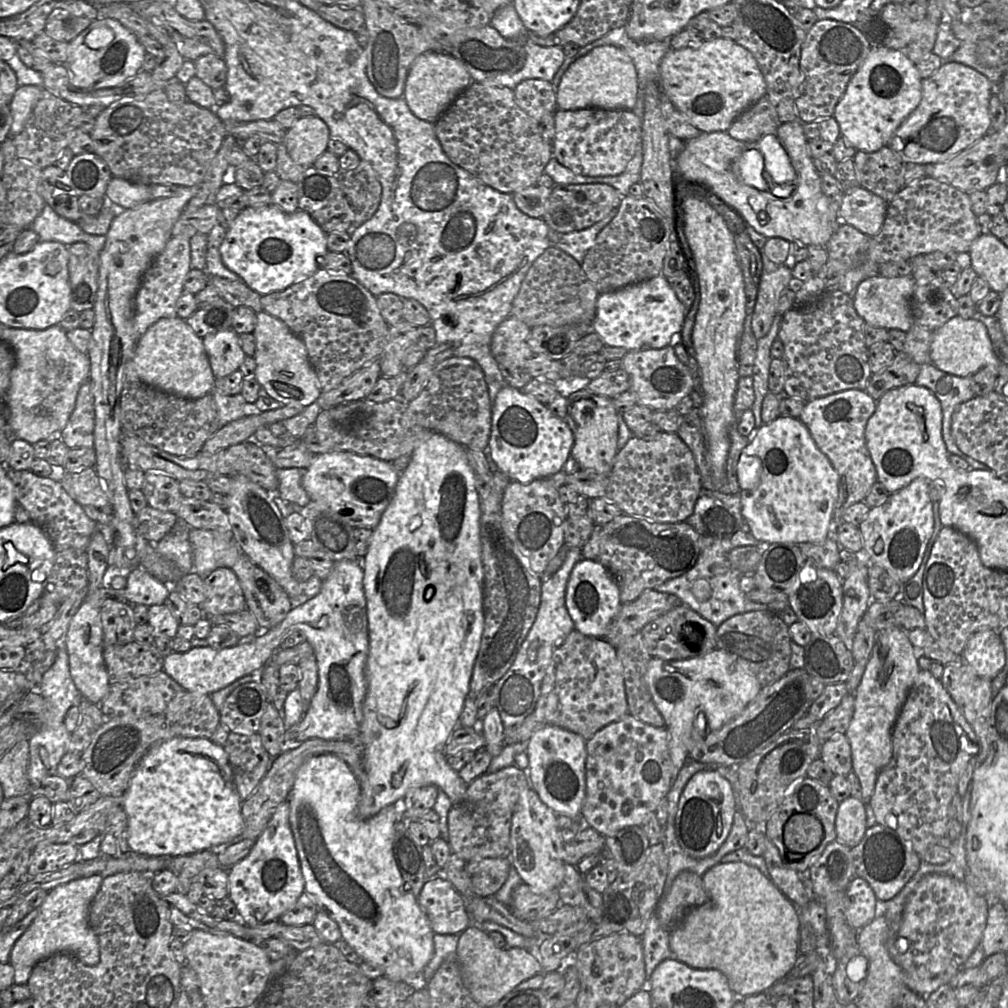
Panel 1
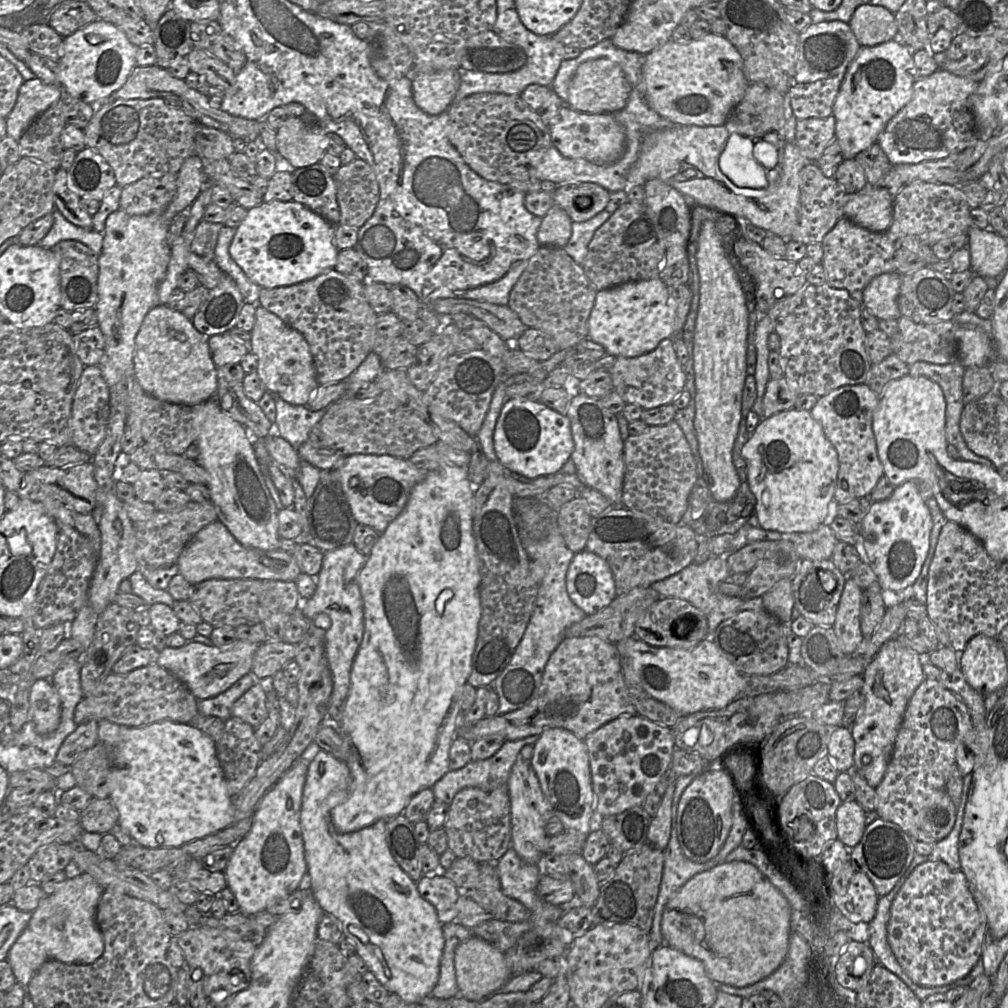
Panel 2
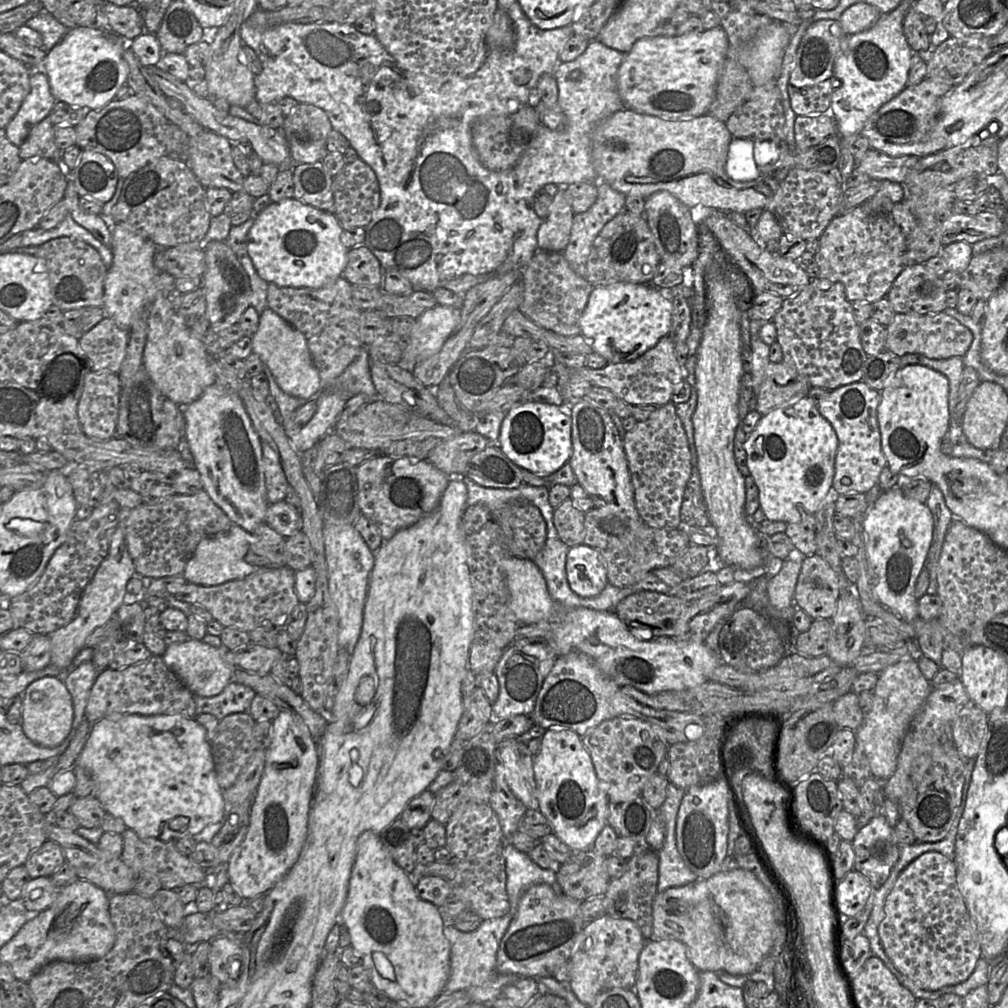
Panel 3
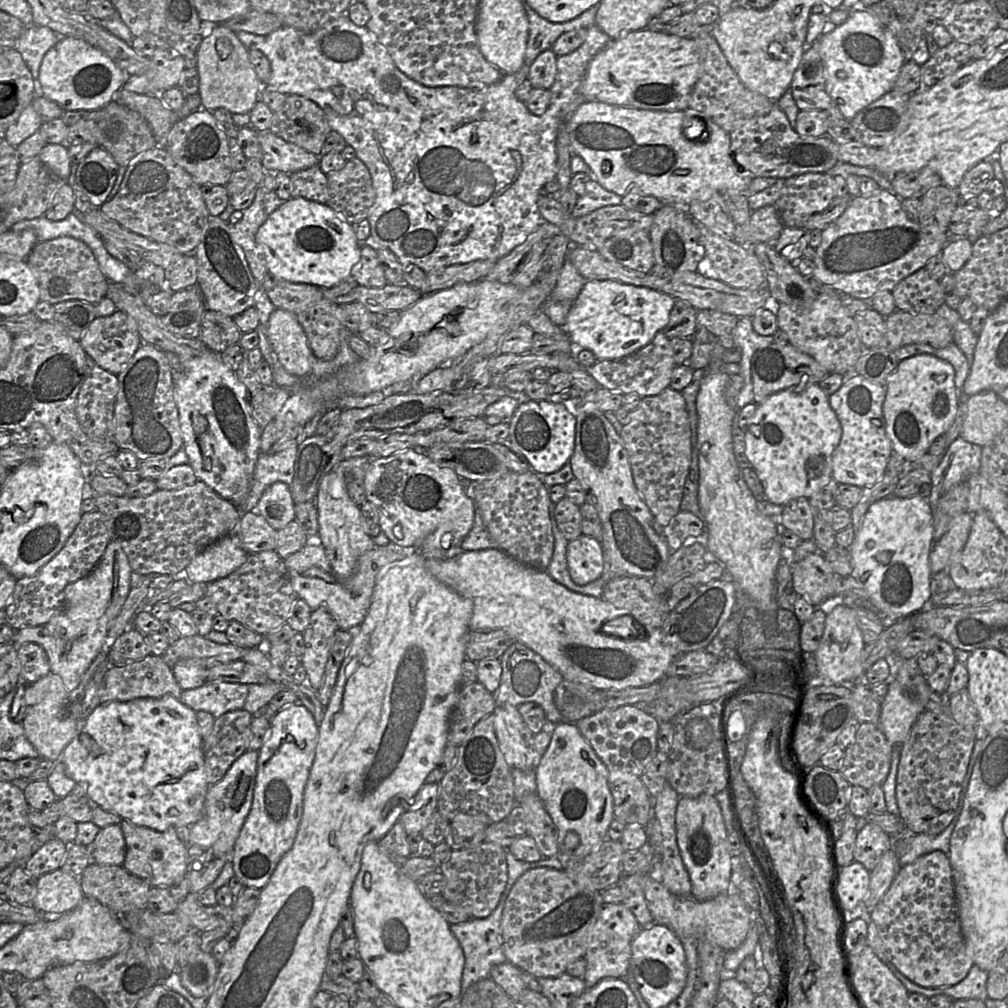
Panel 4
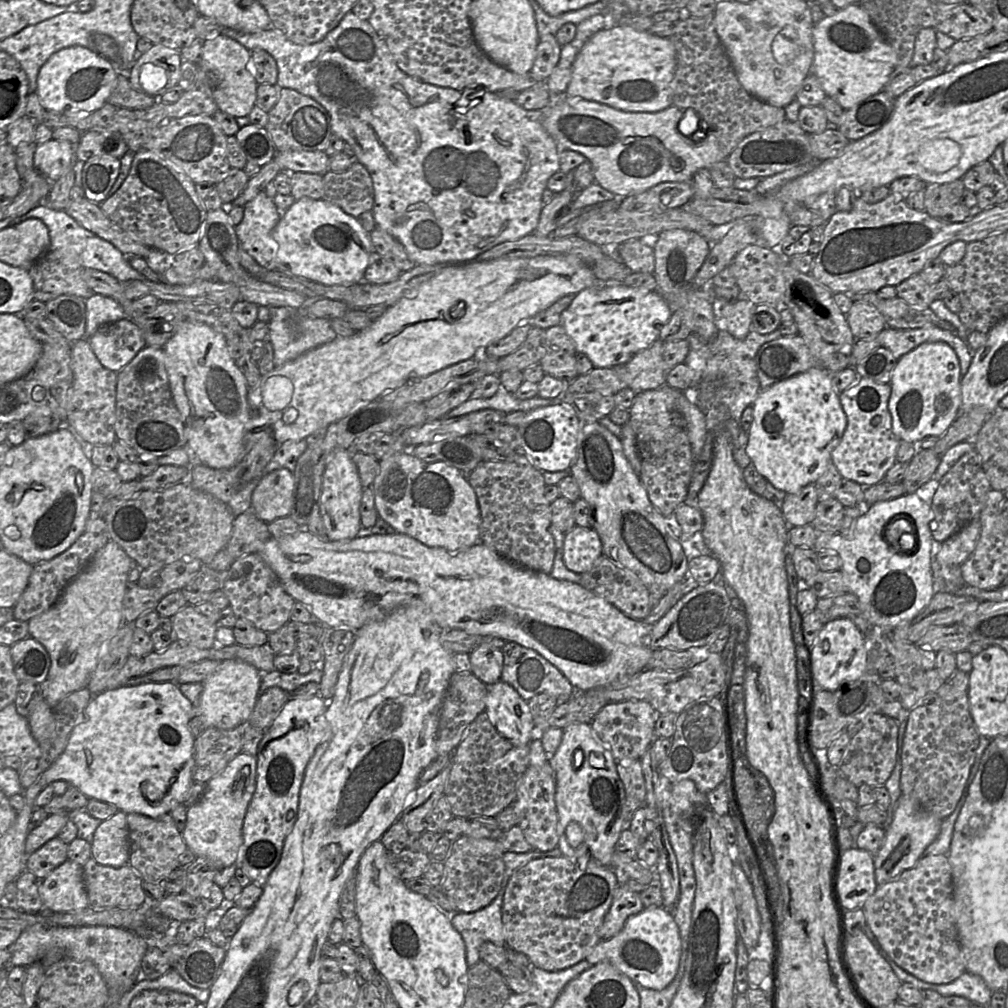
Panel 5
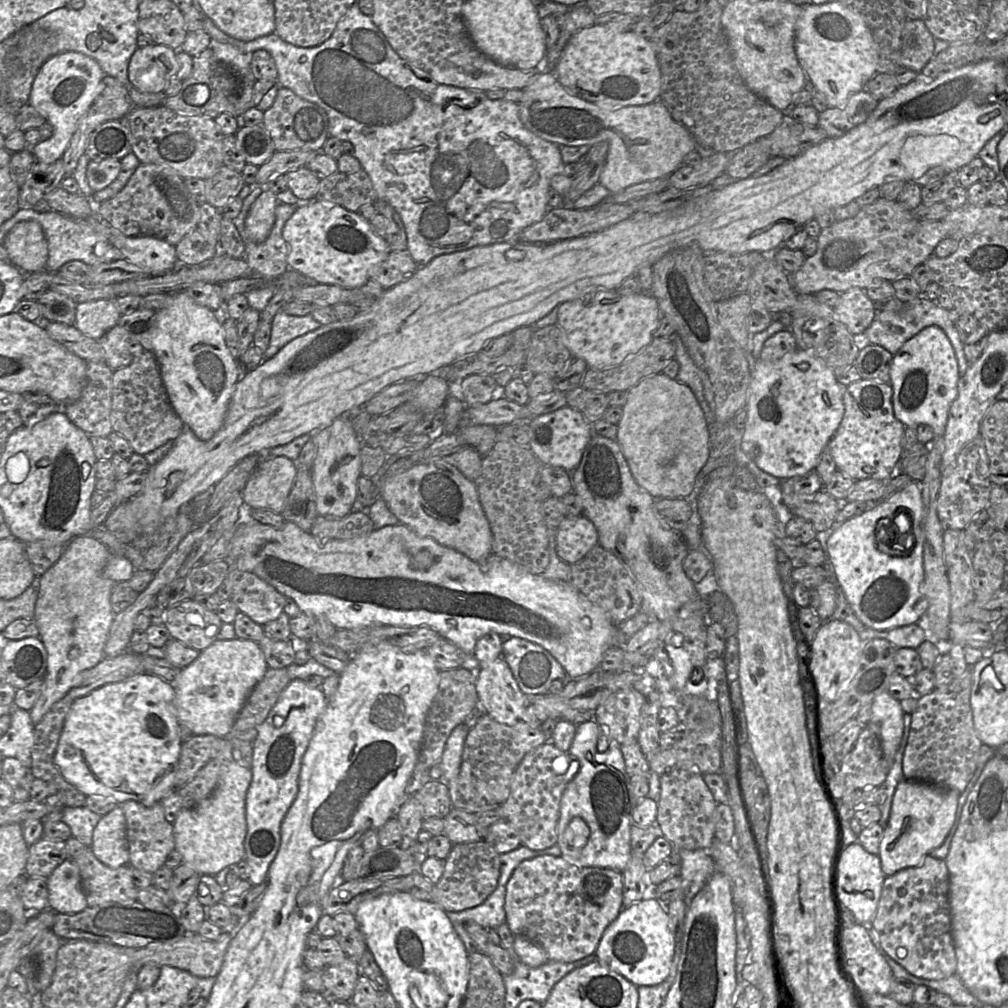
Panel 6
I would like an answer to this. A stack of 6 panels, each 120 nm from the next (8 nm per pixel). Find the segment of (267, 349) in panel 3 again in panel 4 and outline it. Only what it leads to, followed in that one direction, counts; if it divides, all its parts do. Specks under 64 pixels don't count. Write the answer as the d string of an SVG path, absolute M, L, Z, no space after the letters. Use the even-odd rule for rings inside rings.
M276 308L269 317L267 338L289 374L298 377L311 375L313 353L306 333L294 314Z

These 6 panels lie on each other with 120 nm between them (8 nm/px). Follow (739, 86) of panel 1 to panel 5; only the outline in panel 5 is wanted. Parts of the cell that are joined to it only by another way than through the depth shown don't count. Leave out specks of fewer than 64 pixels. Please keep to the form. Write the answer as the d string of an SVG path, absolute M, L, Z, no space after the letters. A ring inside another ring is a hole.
M615 25L597 32L581 48L566 94L628 112L657 112L673 104L675 69L676 51L669 38Z

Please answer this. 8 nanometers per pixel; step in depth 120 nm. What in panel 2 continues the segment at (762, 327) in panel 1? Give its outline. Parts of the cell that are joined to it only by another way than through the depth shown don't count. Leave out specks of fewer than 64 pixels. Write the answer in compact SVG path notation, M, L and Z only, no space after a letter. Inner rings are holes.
M739 237L734 243L733 250L741 264L755 280L757 322L767 316L769 309L778 299L792 296L808 284L807 276L799 268L797 262L790 261L786 257L776 257L766 251L761 244L747 237Z

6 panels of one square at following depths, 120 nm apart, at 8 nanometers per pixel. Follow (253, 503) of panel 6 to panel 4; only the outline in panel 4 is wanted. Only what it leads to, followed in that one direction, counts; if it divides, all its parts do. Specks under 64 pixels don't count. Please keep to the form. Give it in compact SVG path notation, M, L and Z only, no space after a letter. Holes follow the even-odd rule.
M279 481L270 485L252 512L262 516L277 531L283 529L296 518L290 486Z

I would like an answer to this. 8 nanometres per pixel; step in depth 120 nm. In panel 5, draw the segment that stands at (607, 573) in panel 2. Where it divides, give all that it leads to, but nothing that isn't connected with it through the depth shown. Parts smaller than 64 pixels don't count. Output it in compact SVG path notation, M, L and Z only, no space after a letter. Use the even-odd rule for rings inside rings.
M575 525L564 534L563 562L569 570L587 573L602 555L602 543L594 528Z

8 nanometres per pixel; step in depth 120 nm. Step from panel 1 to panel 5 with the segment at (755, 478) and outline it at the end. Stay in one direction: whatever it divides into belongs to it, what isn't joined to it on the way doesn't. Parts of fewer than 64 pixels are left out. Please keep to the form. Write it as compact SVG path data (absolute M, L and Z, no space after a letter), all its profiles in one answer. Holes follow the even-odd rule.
M813 367L805 372L798 373L792 377L784 379L765 390L761 390L753 404L753 421L748 433L749 440L746 447L746 453L760 475L769 481L775 488L782 490L787 494L798 493L804 486L812 483L815 484L819 477L825 472L829 462L831 461L831 453L839 444L846 429L847 418L839 400L839 394L841 392L837 392L833 387L831 375L832 374L828 373L822 368Z

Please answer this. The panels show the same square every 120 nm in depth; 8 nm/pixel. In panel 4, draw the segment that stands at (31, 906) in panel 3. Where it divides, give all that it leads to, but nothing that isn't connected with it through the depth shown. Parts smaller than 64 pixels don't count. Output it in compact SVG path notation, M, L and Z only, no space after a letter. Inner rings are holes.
M59 868L37 879L31 905L43 916L60 916L77 907L84 897L80 878Z

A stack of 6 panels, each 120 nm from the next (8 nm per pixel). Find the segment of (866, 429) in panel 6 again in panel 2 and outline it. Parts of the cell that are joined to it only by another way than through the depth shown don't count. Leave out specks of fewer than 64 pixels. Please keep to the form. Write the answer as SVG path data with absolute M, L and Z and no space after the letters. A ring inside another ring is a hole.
M857 384L842 386L820 397L810 410L812 417L822 426L826 438L837 451L839 471L834 499L838 504L869 497L884 476L872 428L873 414L878 404L878 396L867 384Z

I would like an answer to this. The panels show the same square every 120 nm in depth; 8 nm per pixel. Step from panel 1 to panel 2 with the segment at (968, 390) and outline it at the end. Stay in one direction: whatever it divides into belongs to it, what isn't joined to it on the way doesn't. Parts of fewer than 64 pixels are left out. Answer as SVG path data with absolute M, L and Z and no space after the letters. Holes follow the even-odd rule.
M958 360L945 365L924 361L909 365L910 376L924 376L941 387L946 401L946 440L958 450L961 459L994 467L991 460L975 454L968 448L960 430L960 418L964 407L962 393L964 372L965 367Z

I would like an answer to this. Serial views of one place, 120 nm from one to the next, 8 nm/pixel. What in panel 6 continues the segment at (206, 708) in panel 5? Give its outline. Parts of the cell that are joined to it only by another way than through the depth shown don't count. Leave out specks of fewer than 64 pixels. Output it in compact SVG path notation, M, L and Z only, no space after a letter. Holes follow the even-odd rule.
M217 639L211 646L200 651L190 665L182 668L171 682L175 689L175 707L181 724L186 725L194 735L226 737L245 704L250 692L264 677L268 665L258 642L244 639Z

